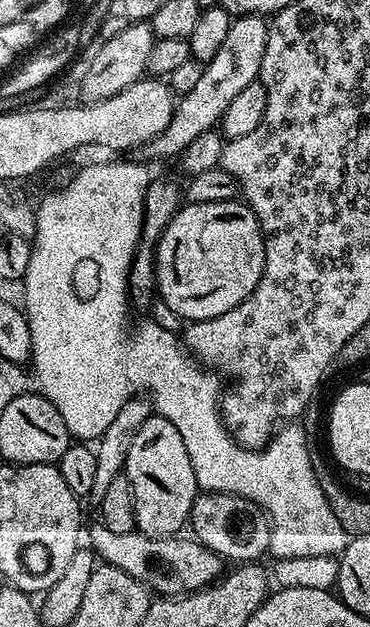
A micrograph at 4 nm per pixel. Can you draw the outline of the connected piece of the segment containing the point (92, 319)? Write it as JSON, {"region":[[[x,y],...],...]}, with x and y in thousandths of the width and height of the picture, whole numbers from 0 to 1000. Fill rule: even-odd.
{"region":[[[249,258],[241,265],[222,266],[216,274],[197,281],[195,292],[176,300],[173,306],[124,317],[111,329],[100,327],[95,330],[97,376],[86,386],[81,424],[70,427],[70,440],[59,447],[59,458],[65,456],[59,493],[65,502],[76,507],[76,522],[81,523],[81,542],[86,544],[81,585],[86,584],[89,606],[108,614],[100,616],[103,627],[124,638],[135,638],[135,644],[146,644],[146,651],[157,651],[157,663],[168,663],[186,694],[227,708],[265,702],[276,695],[276,689],[286,689],[286,683],[297,683],[308,663],[319,663],[319,651],[330,651],[330,644],[341,644],[346,635],[397,630],[416,643],[419,659],[430,665],[459,670],[459,676],[470,676],[470,683],[481,683],[481,695],[492,695],[492,702],[503,708],[503,721],[514,721],[514,734],[524,740],[530,772],[543,783],[578,788],[641,788],[649,794],[697,804],[714,813],[735,842],[730,868],[724,869],[724,884],[732,888],[905,892],[935,874],[946,853],[927,845],[911,825],[895,817],[892,807],[881,801],[881,791],[873,789],[862,777],[849,746],[841,745],[838,707],[827,702],[819,678],[759,678],[746,691],[735,694],[732,705],[711,718],[659,716],[657,711],[649,711],[627,700],[627,694],[605,681],[605,668],[595,665],[600,614],[595,616],[592,606],[597,608],[597,604],[581,595],[557,593],[554,585],[508,563],[505,557],[492,550],[489,541],[473,531],[432,523],[408,510],[392,510],[370,523],[368,533],[357,533],[354,523],[346,522],[346,494],[351,496],[346,437],[354,434],[359,405],[368,404],[368,392],[378,386],[378,370],[386,364],[389,314],[400,305],[403,289],[405,276],[400,278],[397,268],[376,265],[368,258]]]}

